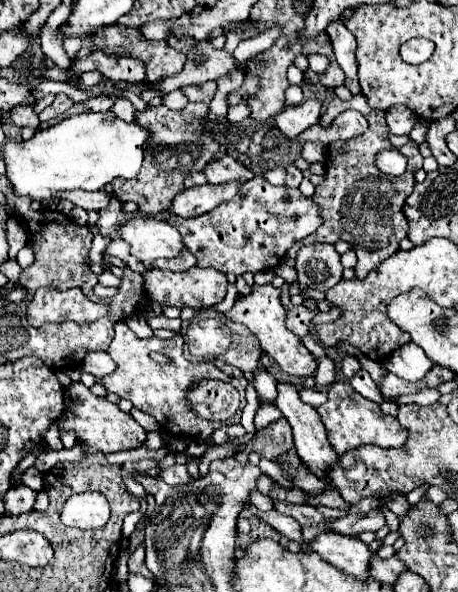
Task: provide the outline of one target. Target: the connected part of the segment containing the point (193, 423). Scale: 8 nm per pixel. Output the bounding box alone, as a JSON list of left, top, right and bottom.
[103,320,247,440]

